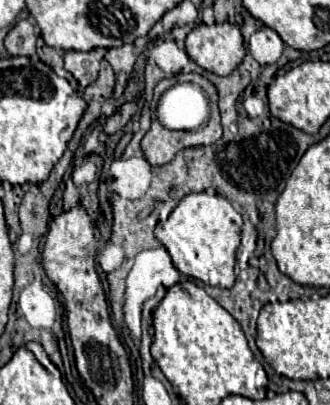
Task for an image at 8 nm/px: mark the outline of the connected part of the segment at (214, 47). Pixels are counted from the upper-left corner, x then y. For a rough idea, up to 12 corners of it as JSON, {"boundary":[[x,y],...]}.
{"boundary":[[198,24],[186,36],[188,56],[228,76],[244,58],[236,26]]}

